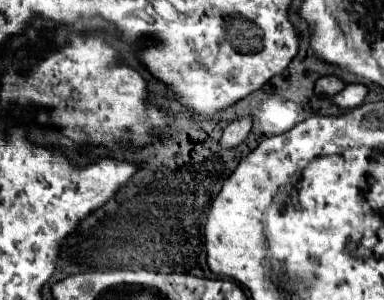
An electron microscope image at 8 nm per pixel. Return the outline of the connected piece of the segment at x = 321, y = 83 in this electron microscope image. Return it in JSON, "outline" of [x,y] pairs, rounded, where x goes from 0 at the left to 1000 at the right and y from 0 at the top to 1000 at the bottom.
{"outline":[[[867,247],[831,260],[826,280],[820,280],[820,307],[826,313],[852,313],[852,320],[872,320],[893,293],[898,293],[898,273],[888,260],[867,253]]]}

